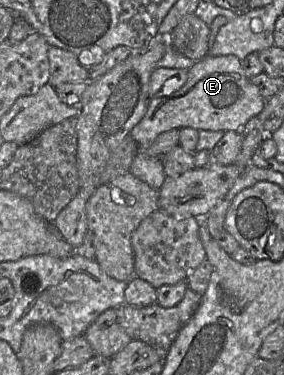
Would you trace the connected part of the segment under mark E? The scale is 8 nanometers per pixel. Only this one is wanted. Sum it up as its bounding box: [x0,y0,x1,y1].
[130,55,266,190]

